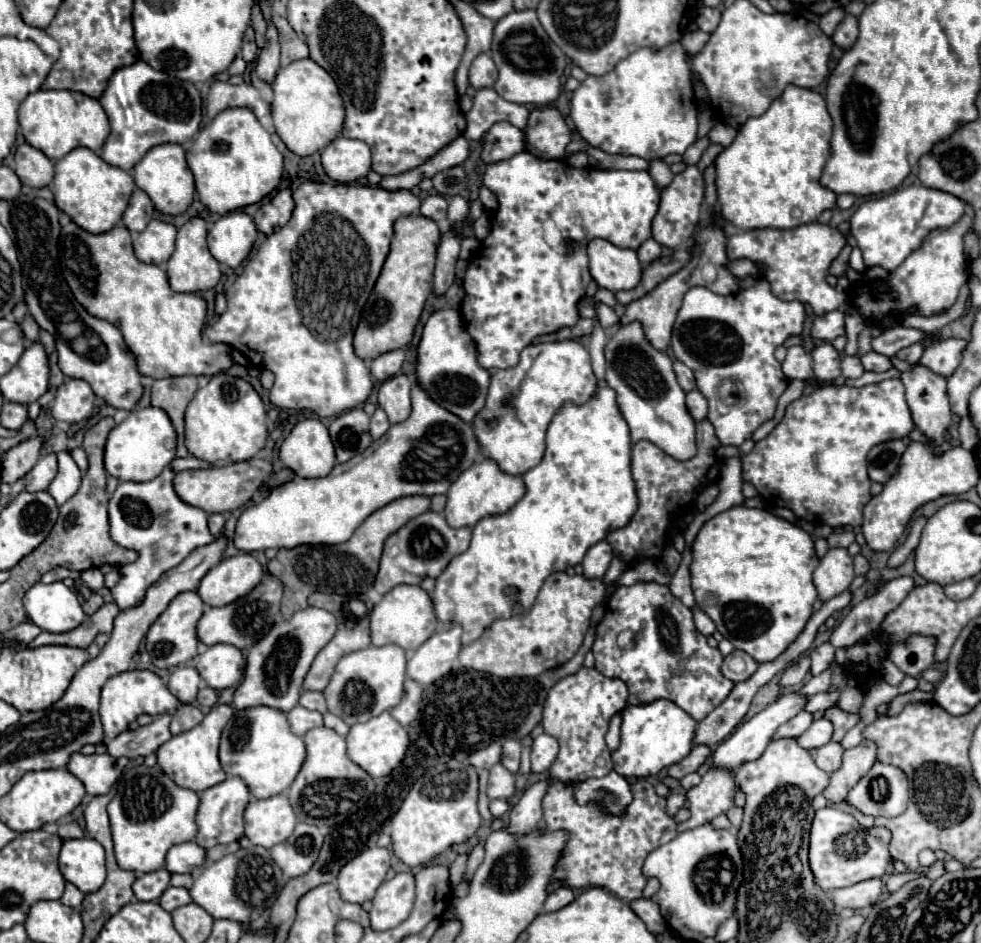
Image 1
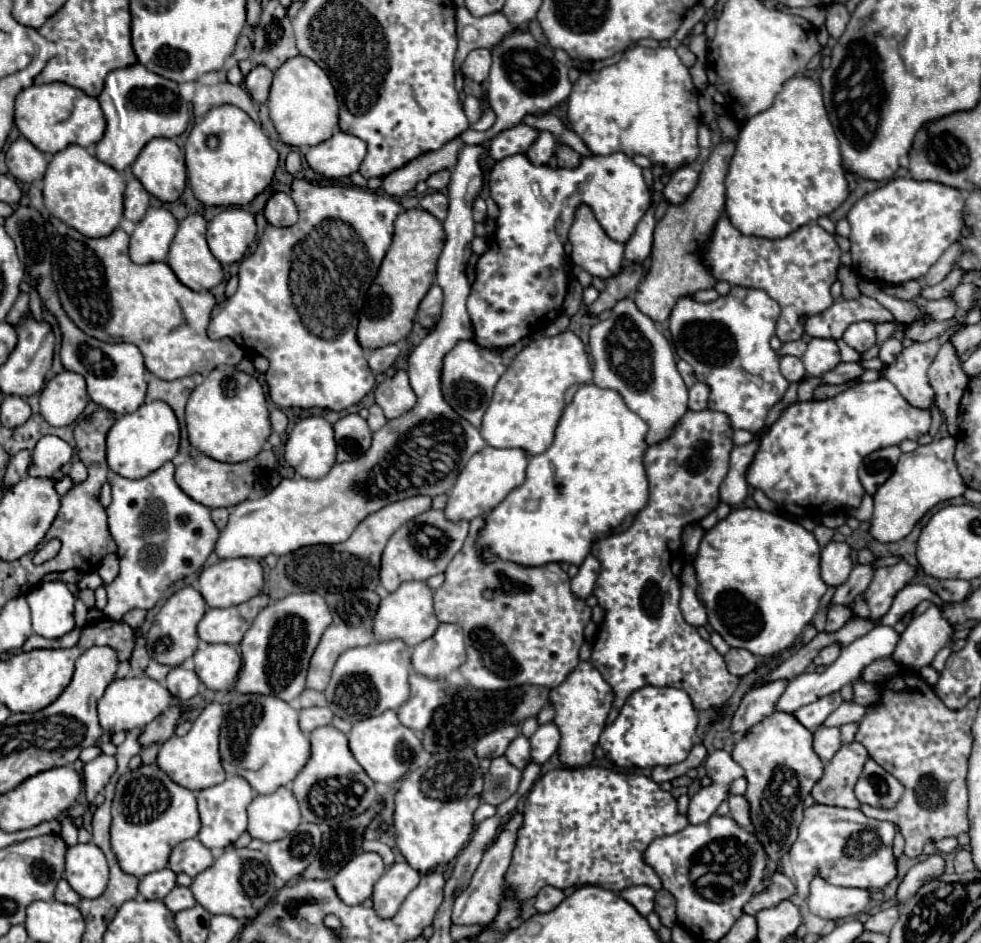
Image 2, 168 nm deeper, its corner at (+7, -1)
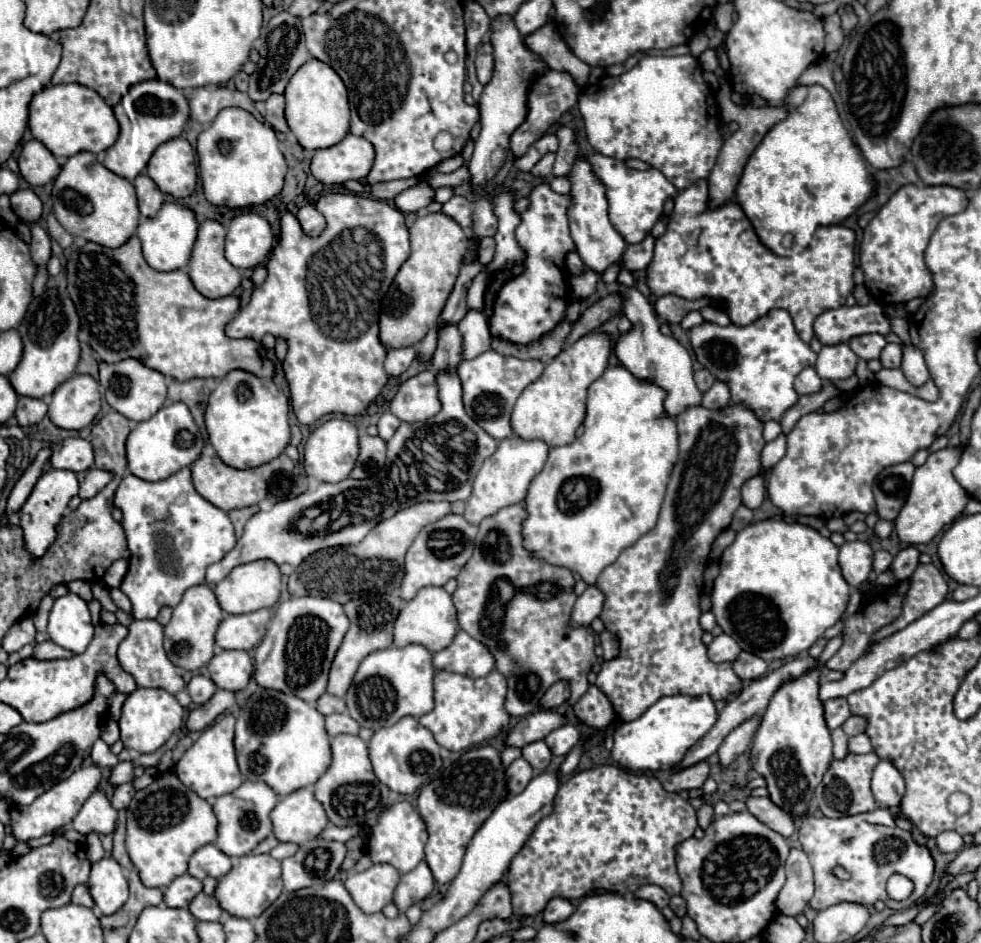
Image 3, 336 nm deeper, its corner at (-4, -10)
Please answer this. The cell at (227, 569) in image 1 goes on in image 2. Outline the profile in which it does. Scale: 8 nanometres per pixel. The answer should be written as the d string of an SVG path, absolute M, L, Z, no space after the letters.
M232 558L204 568L198 578L198 592L210 608L230 608L260 594L262 584L264 574L258 560Z

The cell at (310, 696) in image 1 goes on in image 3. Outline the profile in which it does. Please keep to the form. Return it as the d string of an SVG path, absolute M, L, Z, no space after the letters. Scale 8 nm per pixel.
M325 693L325 695L317 701L315 707L317 707L317 711L323 713L323 715L331 715L331 713L343 713L343 711L347 711L345 701L343 701L341 697L331 695L331 693Z

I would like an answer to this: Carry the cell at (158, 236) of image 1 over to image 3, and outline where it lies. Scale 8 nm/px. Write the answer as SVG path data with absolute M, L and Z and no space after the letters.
M163 203L163 207L159 209L159 213L151 219L141 221L139 229L137 229L137 237L143 243L143 255L145 261L157 269L157 271L175 271L175 269L187 269L189 259L191 259L191 251L197 239L197 219L195 219L195 211L187 205L181 203Z

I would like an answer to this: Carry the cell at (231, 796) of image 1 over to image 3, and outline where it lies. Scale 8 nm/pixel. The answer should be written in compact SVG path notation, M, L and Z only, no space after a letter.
M245 781L239 789L233 793L221 795L213 803L213 811L219 819L219 837L215 841L217 849L221 849L229 857L241 857L251 853L265 837L273 833L273 825L269 819L269 813L277 805L279 795L267 787L263 781Z

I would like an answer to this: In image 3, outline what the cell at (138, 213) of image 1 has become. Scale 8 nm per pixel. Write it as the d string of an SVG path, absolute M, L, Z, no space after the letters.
M141 173L135 177L133 181L135 189L137 189L137 199L139 199L139 211L143 217L155 217L159 207L163 205L163 193L161 189L155 185L155 181L147 175Z

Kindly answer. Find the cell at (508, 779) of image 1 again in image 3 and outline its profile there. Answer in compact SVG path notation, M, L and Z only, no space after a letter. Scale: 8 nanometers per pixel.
M523 757L515 759L515 761L507 767L507 785L509 785L509 791L511 791L513 795L521 793L531 779L533 779L533 767L531 767Z

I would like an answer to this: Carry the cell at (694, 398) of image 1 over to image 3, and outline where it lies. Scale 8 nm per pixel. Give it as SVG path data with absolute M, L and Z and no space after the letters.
M715 381L713 387L707 393L703 393L701 405L707 407L707 409L723 409L723 407L729 405L729 401L731 401L729 387L723 381Z

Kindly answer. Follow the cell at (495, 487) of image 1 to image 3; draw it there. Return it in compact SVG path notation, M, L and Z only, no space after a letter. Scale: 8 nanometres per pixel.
M519 437L503 439L495 455L491 455L491 459L485 459L483 467L479 469L479 475L475 477L473 493L467 501L463 517L469 523L479 525L487 515L495 515L495 511L507 505L521 503L527 497L527 487L531 479L539 475L539 471L543 469L547 455L549 455L549 447L541 439L519 439Z

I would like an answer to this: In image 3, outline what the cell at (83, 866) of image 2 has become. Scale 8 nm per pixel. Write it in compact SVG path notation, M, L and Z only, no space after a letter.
M113 857L101 859L91 867L87 887L103 915L113 915L119 911L119 907L123 907L129 897L127 877L123 873L123 867Z

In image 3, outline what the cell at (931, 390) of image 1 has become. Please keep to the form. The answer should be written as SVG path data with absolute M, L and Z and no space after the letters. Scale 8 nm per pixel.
M903 345L901 371L909 379L909 383L915 387L921 387L929 379L929 371L927 371L923 353L915 345Z

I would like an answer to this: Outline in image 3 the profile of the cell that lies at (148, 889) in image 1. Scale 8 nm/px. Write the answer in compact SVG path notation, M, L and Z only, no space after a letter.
M185 873L177 877L167 889L165 889L165 903L169 907L189 907L189 903L203 891L203 883L195 879L193 875Z

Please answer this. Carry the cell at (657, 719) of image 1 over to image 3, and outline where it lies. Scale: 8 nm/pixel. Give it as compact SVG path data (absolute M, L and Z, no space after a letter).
M709 695L663 697L655 705L651 705L639 719L621 723L615 729L611 757L629 771L671 771L685 757L685 753L717 723L717 717L719 713L715 701Z

